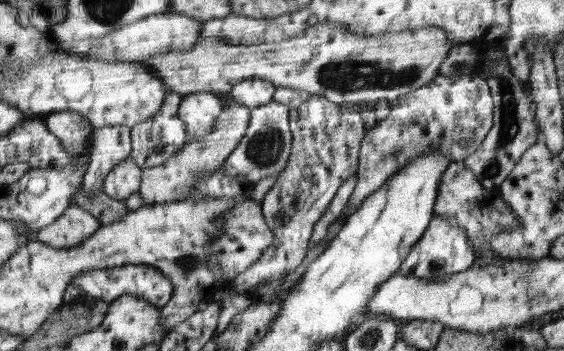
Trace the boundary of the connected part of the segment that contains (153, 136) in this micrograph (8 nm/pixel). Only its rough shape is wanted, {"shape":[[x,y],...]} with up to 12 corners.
{"shape":[[182,96],[131,130],[130,158],[142,169],[166,164],[190,140],[178,118]]}

